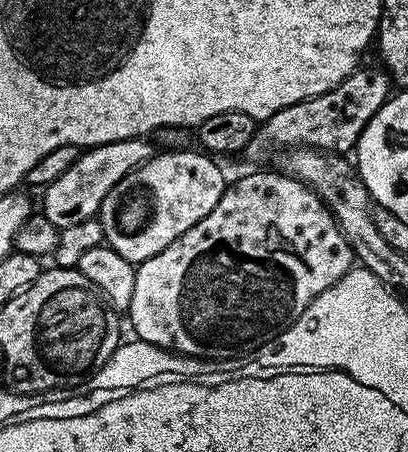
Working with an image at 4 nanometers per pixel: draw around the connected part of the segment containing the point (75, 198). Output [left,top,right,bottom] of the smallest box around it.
[41,138,155,230]

